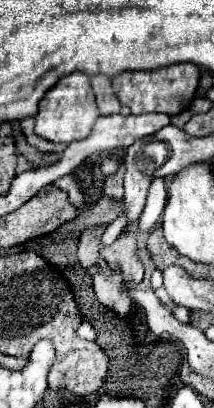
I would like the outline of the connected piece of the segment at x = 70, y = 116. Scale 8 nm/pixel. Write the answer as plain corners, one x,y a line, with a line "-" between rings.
71,72
59,78
57,84
51,90
47,90
43,100
39,102
39,112
35,114
35,132
49,142
69,144
73,140
83,140
91,132
97,116
99,110
95,106
89,76
85,72

